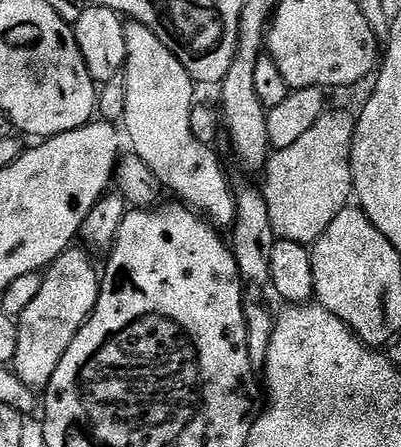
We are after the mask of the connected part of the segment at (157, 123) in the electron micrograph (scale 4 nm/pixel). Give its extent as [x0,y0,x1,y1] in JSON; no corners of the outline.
[121,20,235,231]

